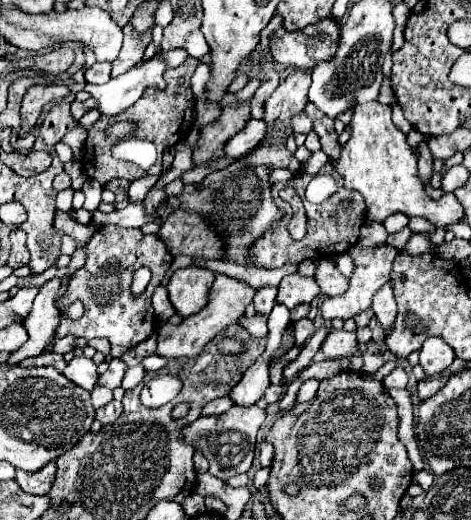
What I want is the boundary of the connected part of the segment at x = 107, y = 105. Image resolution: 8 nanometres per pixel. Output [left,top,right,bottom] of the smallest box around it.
[85,59,165,117]

